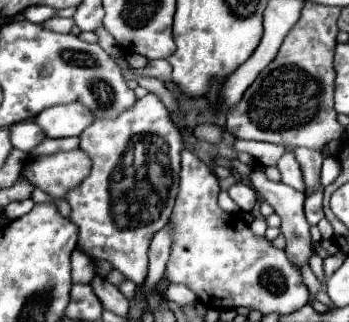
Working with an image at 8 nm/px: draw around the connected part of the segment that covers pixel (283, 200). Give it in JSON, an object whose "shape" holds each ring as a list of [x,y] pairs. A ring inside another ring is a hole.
{"shape":[[[255,167],[251,173],[251,185],[261,195],[265,203],[269,203],[275,213],[281,217],[281,231],[287,239],[287,255],[289,259],[301,267],[313,253],[313,243],[309,235],[309,223],[303,213],[303,201],[305,195],[301,191],[295,191],[293,187],[285,183],[273,183],[269,181],[261,167]]]}

